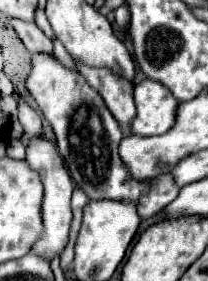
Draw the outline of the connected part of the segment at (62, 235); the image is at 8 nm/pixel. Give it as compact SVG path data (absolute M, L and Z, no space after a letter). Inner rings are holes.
M47 140L47 142L31 142L27 148L27 158L29 166L39 174L43 186L45 186L45 196L43 196L43 204L41 204L41 218L43 218L43 234L41 238L33 244L33 254L45 258L45 260L53 260L57 256L61 256L61 252L67 248L69 244L69 230L71 230L71 194L73 194L73 182L69 176L69 170L65 166L65 160L59 156L57 148Z

